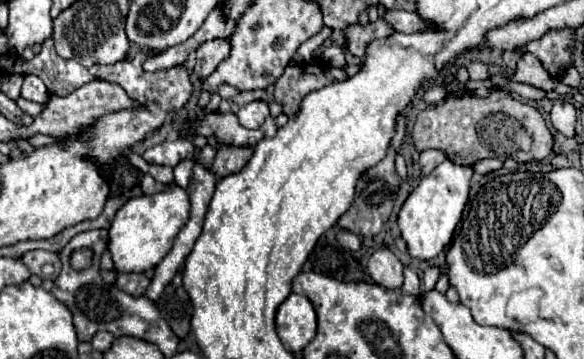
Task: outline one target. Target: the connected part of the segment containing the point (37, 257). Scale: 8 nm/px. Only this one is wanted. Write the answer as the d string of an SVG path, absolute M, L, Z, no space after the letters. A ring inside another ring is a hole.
M31 250L31 252L27 252L21 260L23 260L25 266L27 266L33 274L37 274L37 276L43 274L41 268L43 268L45 264L51 264L51 266L53 266L51 278L55 278L55 276L61 272L61 260L59 260L59 256L57 256L55 252L49 252L49 250Z

